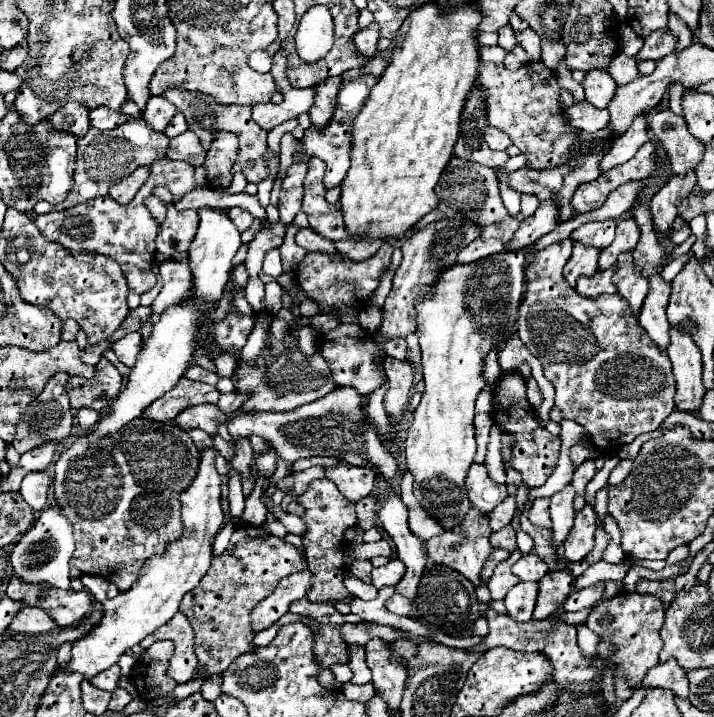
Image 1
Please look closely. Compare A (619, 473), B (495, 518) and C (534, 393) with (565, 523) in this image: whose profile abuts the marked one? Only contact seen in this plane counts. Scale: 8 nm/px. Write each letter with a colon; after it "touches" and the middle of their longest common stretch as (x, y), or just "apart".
A: apart
B: apart
C: apart

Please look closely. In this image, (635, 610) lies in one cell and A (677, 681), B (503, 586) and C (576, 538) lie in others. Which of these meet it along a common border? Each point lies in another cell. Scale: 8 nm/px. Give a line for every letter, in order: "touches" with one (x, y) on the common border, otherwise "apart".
A: touches (647, 671)
B: apart
C: apart

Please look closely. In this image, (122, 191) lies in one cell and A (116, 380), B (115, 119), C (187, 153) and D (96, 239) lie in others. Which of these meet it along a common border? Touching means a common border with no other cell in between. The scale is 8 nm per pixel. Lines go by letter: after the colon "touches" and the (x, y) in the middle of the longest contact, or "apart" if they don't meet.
A: apart
B: apart
C: apart
D: touches (118, 202)

